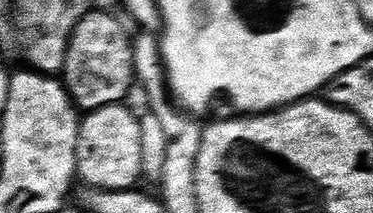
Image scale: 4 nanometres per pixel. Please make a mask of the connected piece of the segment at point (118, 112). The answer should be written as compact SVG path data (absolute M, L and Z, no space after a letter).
M129 105L105 106L99 110L89 111L78 123L76 140L77 177L86 181L91 190L133 190L143 181L140 164L140 118L129 110Z

